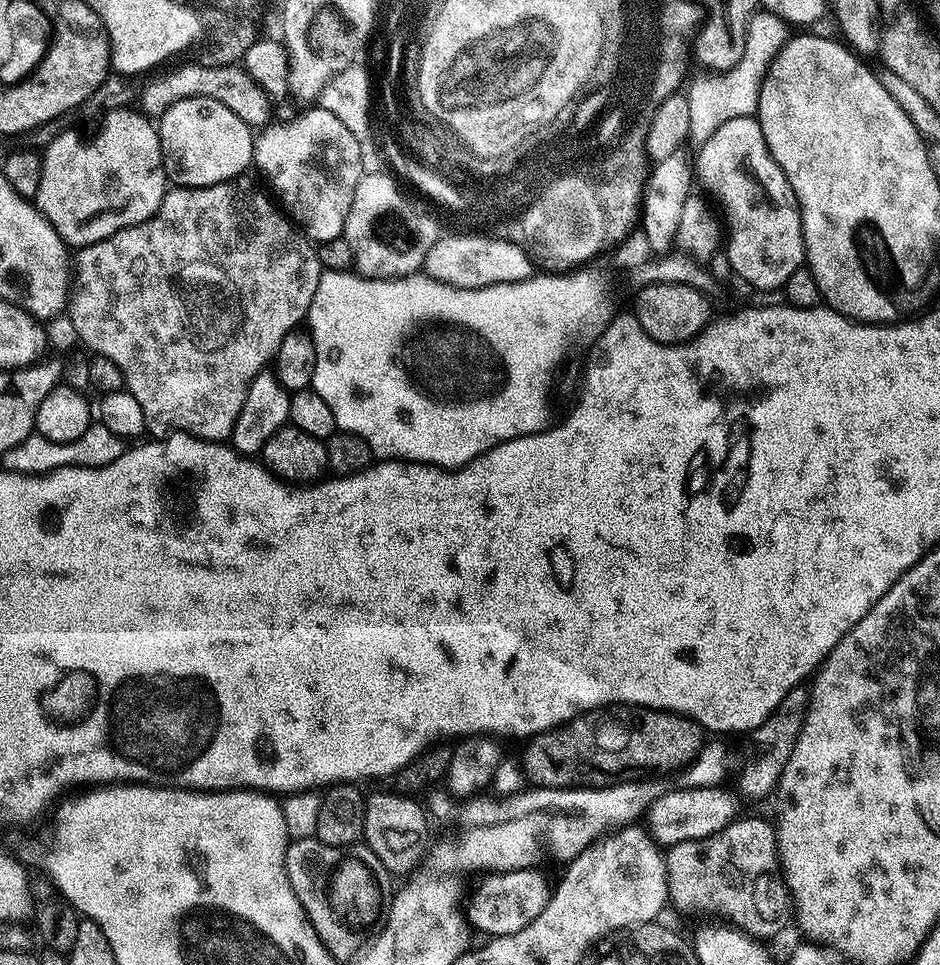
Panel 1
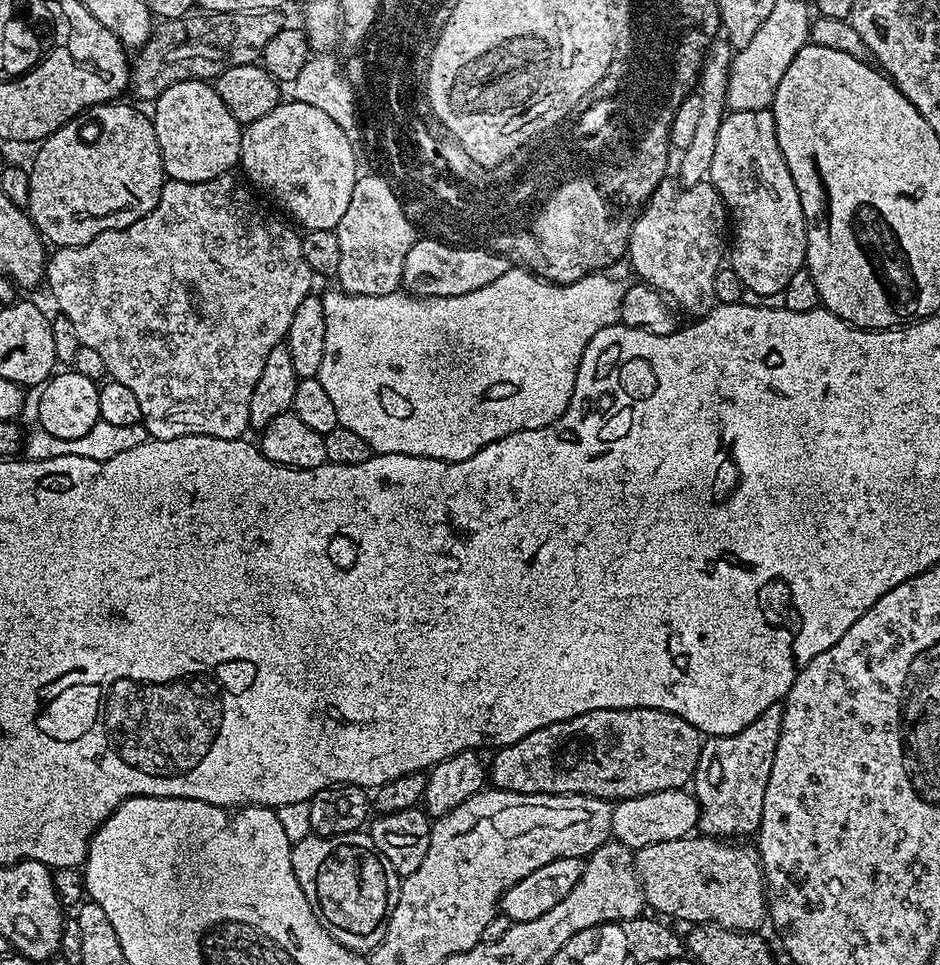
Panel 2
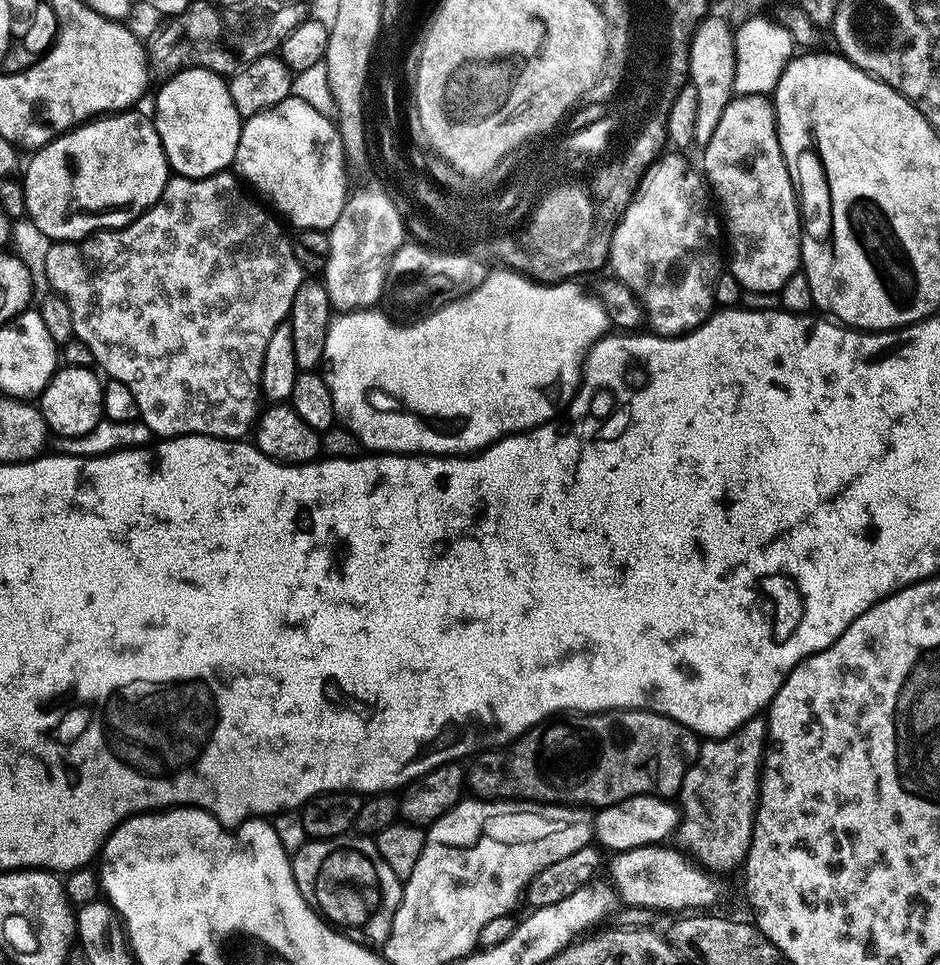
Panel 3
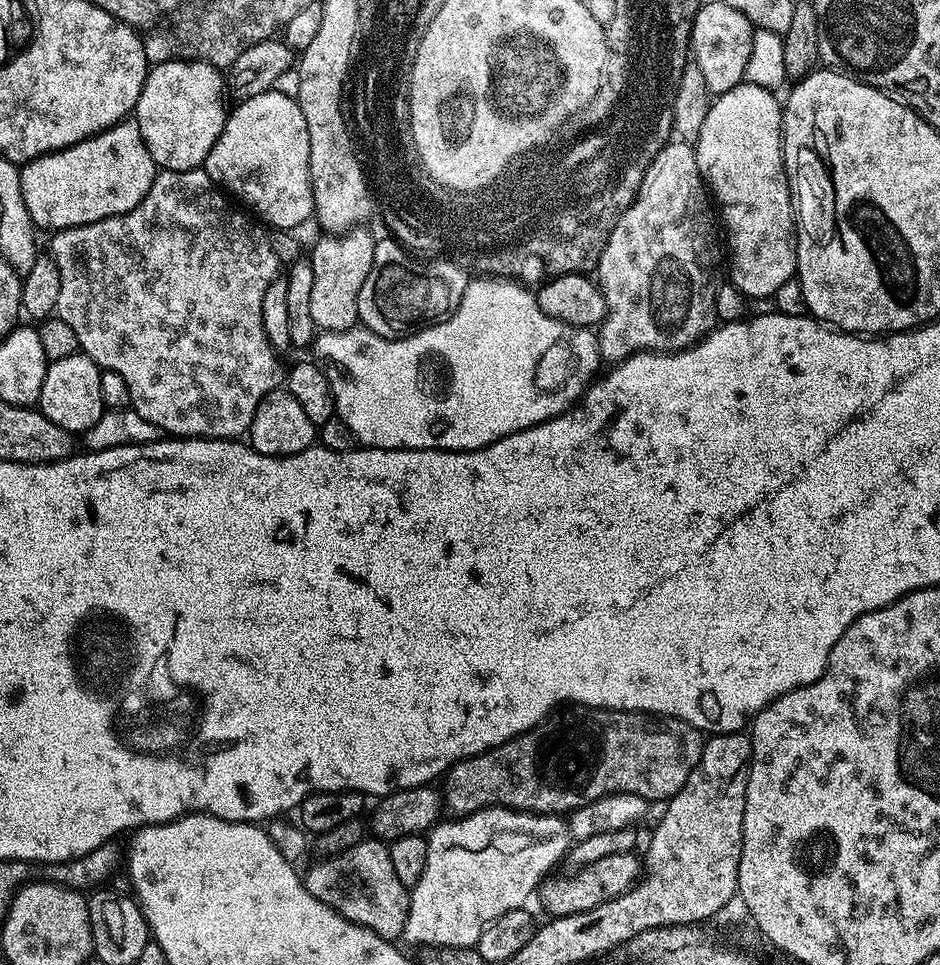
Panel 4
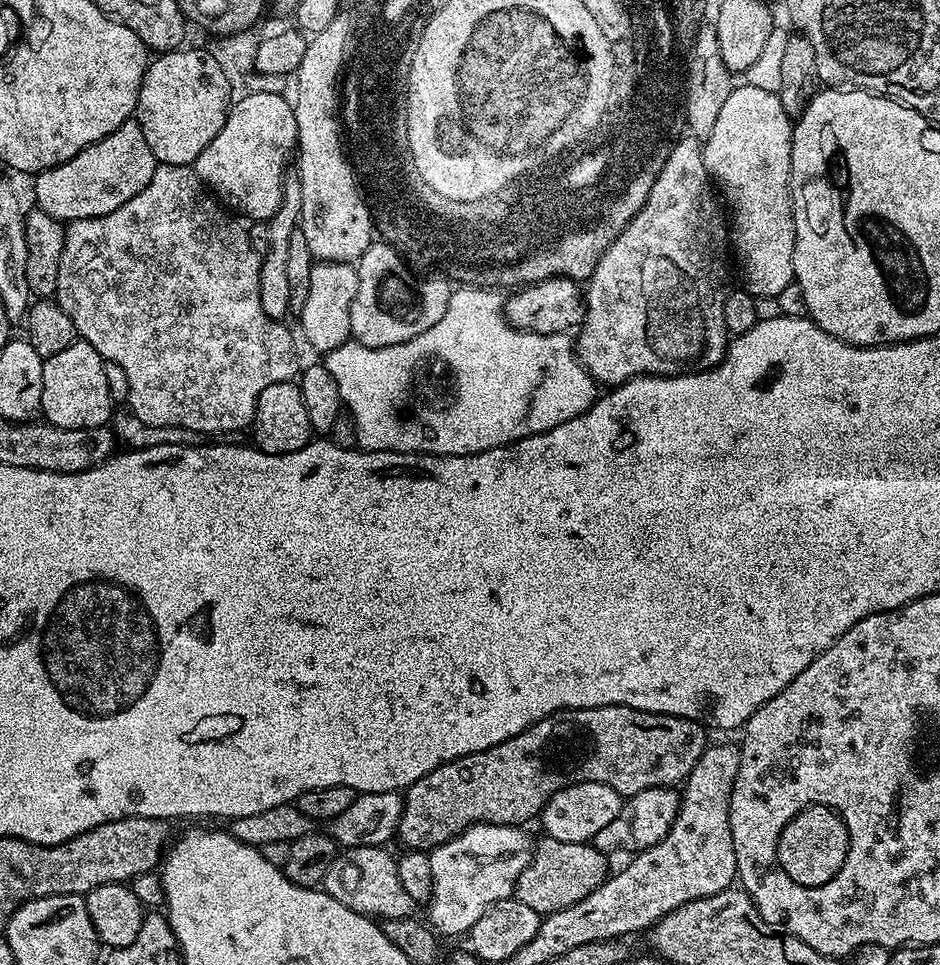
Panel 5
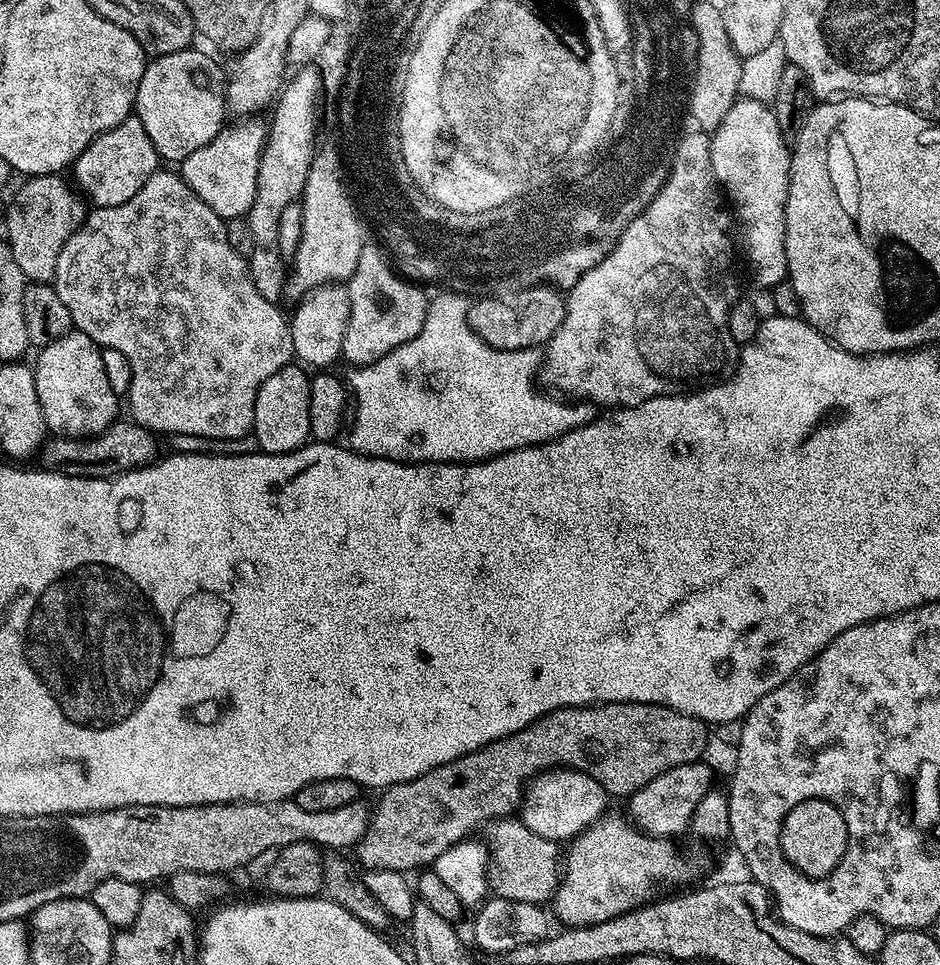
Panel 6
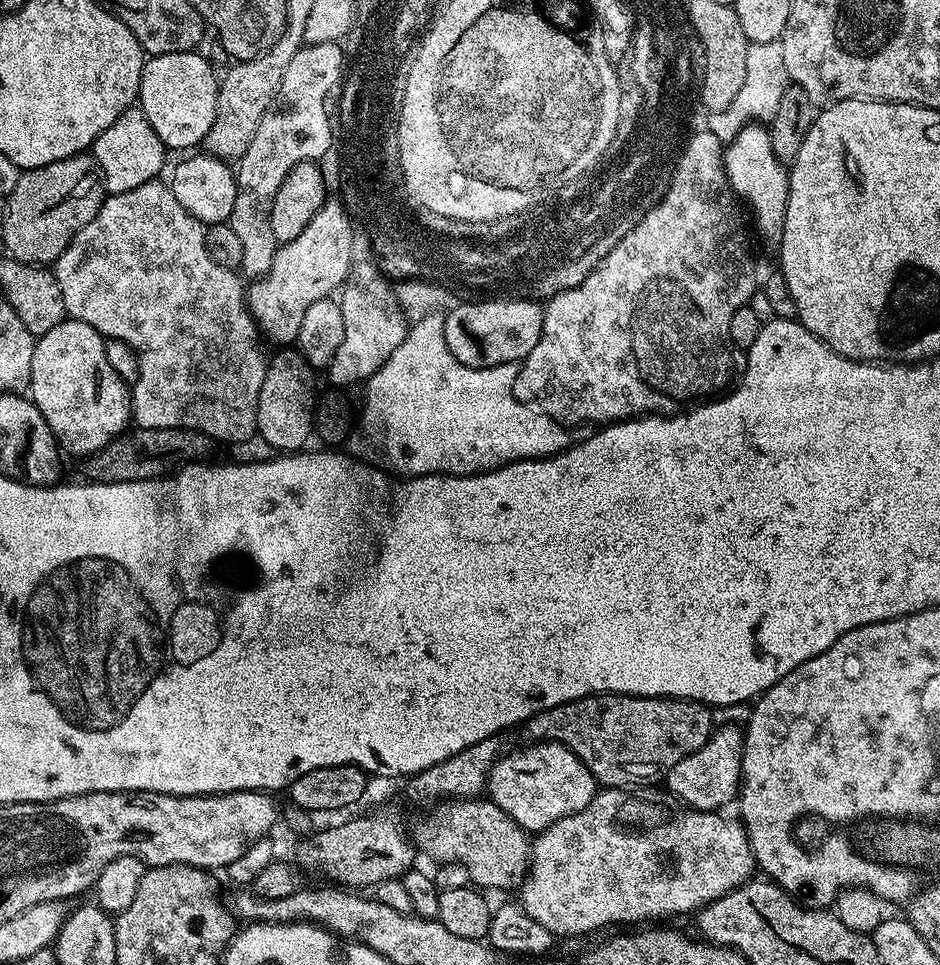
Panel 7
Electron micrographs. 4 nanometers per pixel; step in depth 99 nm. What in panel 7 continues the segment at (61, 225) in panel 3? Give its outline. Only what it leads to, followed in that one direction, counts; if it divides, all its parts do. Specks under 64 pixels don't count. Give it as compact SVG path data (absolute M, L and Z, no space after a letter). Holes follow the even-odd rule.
M133 106L120 115L114 126L109 126L102 130L102 134L98 134L98 138L92 143L90 155L100 171L105 193L115 194L134 190L157 179L161 175L159 172L164 168L166 149L162 138L154 134L154 126L150 126L144 111L138 106Z

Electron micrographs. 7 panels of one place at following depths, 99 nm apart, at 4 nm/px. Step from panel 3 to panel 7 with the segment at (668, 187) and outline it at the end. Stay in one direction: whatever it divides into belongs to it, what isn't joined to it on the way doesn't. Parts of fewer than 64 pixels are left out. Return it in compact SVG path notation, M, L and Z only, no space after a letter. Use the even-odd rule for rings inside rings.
M696 130L691 133L692 146L688 148L683 164L680 164L675 187L672 188L671 196L668 196L664 205L657 208L656 212L652 212L652 215L648 216L648 221L640 225L628 240L624 240L623 244L607 257L606 262L595 268L583 282L547 301L542 338L538 338L538 346L534 346L534 350L530 350L530 354L520 364L520 372L516 375L512 389L521 402L535 406L559 424L603 426L614 424L618 420L630 420L649 414L680 414L735 388L742 375L742 356L731 341L730 320L734 312L739 307L747 305L758 290L756 264L752 261L751 250L748 249L748 232L744 229L745 213L738 203L736 193L732 191L724 169L725 145L712 131L703 131Z

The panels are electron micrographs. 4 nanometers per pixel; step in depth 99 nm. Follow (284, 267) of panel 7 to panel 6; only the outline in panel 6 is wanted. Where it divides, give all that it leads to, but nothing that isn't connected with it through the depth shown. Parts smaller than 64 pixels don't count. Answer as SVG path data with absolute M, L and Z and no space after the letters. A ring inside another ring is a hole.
M317 152L312 157L312 165L308 171L306 186L304 187L302 207L304 210L302 242L298 242L298 250L290 262L291 275L289 275L286 285L287 299L292 299L292 302L299 301L316 288L321 288L323 284L347 282L354 274L354 266L358 266L358 258L366 243L366 237L364 237L366 221L350 195L350 188L346 183L346 172L342 167L342 158L338 154L333 154L333 152L320 154Z

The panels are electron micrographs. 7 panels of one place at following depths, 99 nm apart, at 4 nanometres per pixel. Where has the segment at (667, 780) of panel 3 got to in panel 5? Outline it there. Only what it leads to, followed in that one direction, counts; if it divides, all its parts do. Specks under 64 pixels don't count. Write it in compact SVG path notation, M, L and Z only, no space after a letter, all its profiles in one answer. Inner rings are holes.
M630 706L570 708L563 712L555 712L553 716L547 716L538 722L534 722L529 728L522 730L522 734L518 734L506 742L498 742L498 746L490 746L490 750L466 754L462 758L446 762L442 766L430 770L430 774L418 778L418 782L414 782L406 789L404 813L400 819L398 840L401 840L401 842L405 844L403 846L405 849L431 853L432 849L442 846L446 841L454 839L455 836L462 834L468 828L473 828L476 824L511 824L513 826L524 826L527 825L527 820L535 821L537 817L539 817L541 810L544 809L546 802L551 796L558 794L558 790L568 788L571 784L602 782L606 786L618 790L620 795L625 798L638 794L642 790L670 788L679 785L681 782L687 780L690 770L694 770L698 758L702 758L705 748L707 748L710 743L709 737L704 737L704 731L706 731L706 728L701 721L682 718L681 716L667 716L665 712L634 710Z

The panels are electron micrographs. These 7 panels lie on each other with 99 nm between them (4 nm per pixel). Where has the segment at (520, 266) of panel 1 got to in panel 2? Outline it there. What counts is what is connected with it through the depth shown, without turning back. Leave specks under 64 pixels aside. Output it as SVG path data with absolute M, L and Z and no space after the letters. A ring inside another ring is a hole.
M420 238L406 256L403 287L413 296L470 294L470 290L482 290L482 286L490 286L490 282L502 278L509 267L510 262L504 256L487 252L485 248L469 248L446 244L435 238Z

